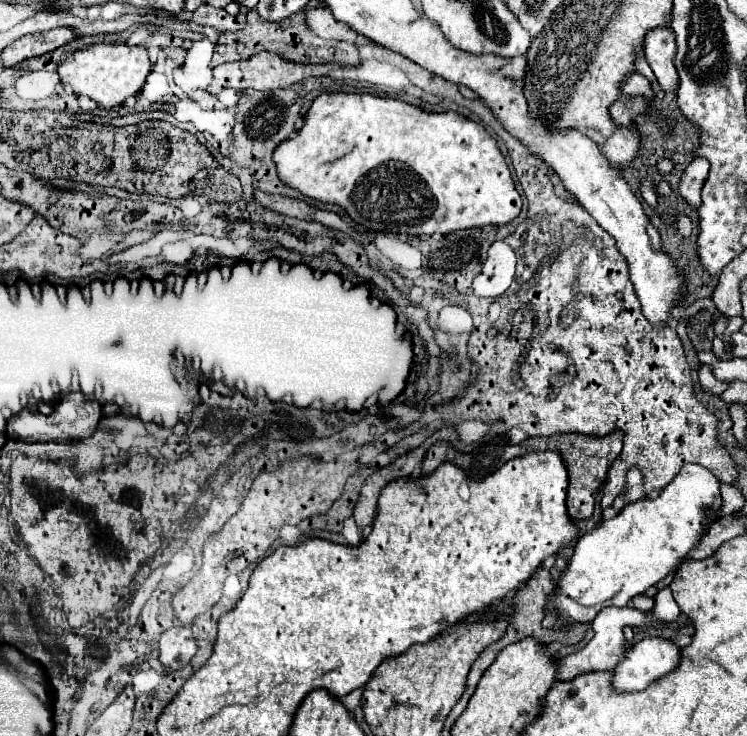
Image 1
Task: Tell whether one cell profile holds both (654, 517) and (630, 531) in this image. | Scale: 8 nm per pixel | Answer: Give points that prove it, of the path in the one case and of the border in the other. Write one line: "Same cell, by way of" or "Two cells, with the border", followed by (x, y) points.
Same cell, by way of (646, 537)

